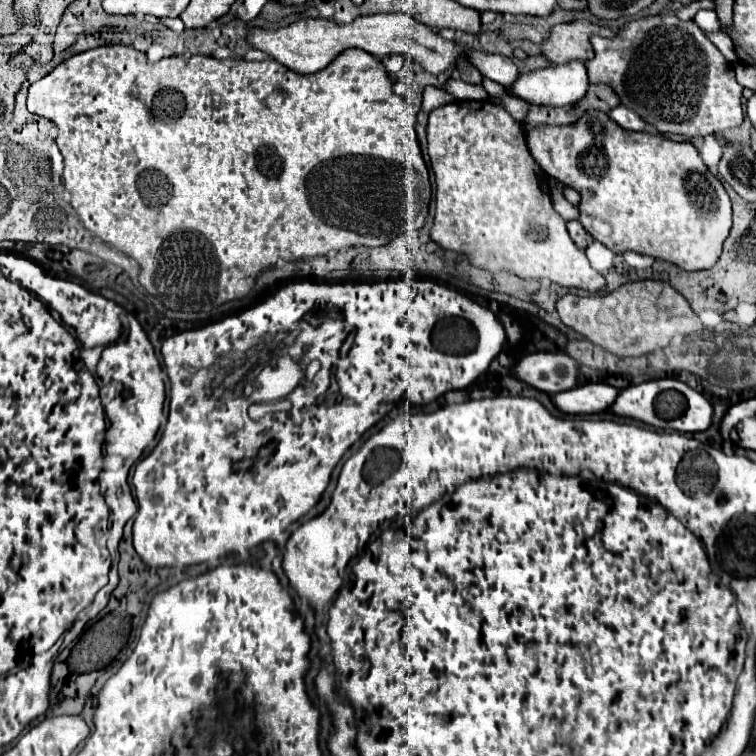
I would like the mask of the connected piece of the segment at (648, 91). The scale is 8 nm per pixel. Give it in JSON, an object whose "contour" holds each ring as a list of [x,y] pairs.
{"contour":[[[674,14],[648,16],[628,22],[612,40],[594,36],[592,46],[596,56],[584,62],[590,84],[610,86],[618,94],[620,104],[638,112],[638,116],[652,124],[660,134],[674,132],[692,138],[716,134],[742,124],[742,86],[736,82],[726,58],[694,22],[680,22]]]}

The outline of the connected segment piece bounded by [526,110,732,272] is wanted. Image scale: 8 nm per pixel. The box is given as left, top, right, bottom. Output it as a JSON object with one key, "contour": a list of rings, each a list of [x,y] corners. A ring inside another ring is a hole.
{"contour":[[[590,110],[586,112],[576,124],[570,124],[570,126],[558,126],[558,128],[552,128],[552,126],[538,126],[538,128],[532,128],[532,130],[526,130],[526,142],[528,142],[528,148],[530,148],[530,154],[534,156],[534,160],[540,164],[540,168],[550,176],[550,178],[556,178],[560,180],[562,184],[566,186],[572,186],[574,190],[580,192],[580,204],[578,204],[578,210],[580,210],[580,224],[584,226],[584,230],[588,234],[592,234],[594,240],[602,242],[606,248],[610,248],[612,252],[616,254],[624,254],[628,250],[632,252],[638,252],[638,254],[646,254],[646,256],[652,256],[652,258],[662,258],[662,260],[668,260],[676,266],[680,266],[682,270],[708,270],[712,268],[718,258],[720,258],[720,252],[722,252],[722,244],[724,240],[728,238],[730,234],[730,226],[732,226],[732,206],[730,206],[730,198],[726,194],[726,188],[722,186],[722,182],[706,168],[706,164],[702,162],[698,150],[690,144],[690,142],[672,142],[660,134],[648,134],[648,132],[628,132],[628,130],[622,130],[618,124],[614,124],[610,120],[608,114],[604,112],[598,112],[598,110]]]}

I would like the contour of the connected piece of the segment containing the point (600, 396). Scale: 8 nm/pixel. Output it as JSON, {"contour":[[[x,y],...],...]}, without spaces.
{"contour":[[[584,384],[574,390],[558,392],[552,396],[552,402],[564,414],[592,414],[606,410],[616,396],[618,390],[608,384]]]}

